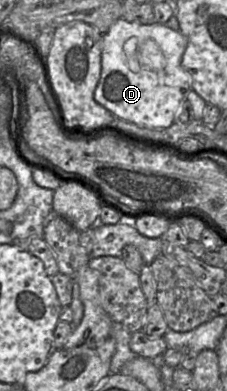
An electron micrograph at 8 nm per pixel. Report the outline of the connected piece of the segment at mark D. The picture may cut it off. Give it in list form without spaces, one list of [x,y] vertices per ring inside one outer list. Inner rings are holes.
[[[124,18],[116,20],[102,36],[101,74],[94,92],[94,99],[115,117],[132,122],[140,127],[155,129],[167,128],[175,122],[175,117],[191,90],[189,74],[181,65],[187,46],[187,38],[179,31],[165,24],[139,24]],[[130,37],[139,40],[139,46],[148,39],[154,40],[165,57],[165,67],[147,70],[143,67],[134,72],[128,65],[124,44]]]

